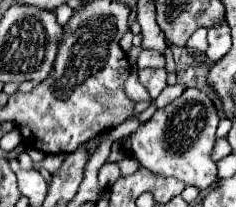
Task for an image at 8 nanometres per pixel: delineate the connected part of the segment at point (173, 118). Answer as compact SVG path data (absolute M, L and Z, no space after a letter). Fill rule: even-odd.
M187 88L175 102L167 108L159 108L137 128L137 132L129 136L131 158L157 176L173 176L185 184L205 190L217 180L217 164L211 158L217 124L219 114L213 100L199 88Z

